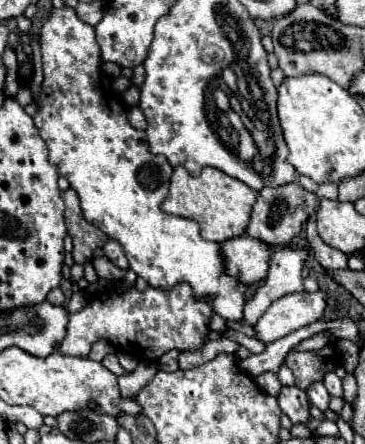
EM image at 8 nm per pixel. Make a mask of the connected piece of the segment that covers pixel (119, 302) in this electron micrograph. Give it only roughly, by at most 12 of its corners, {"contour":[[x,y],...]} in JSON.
{"contour":[[188,284],[104,292],[70,314],[66,352],[104,338],[142,362],[208,342]]}

